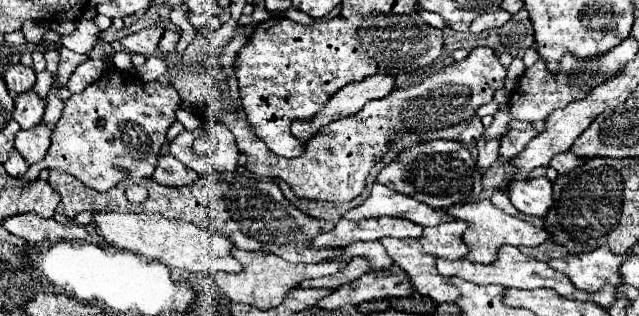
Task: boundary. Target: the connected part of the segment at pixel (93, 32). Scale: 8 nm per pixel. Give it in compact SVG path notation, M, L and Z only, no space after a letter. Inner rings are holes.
M80 17L76 21L76 29L72 35L62 37L62 45L76 51L76 53L88 53L96 47L96 39L98 39L100 29L96 27L96 23L92 19Z

